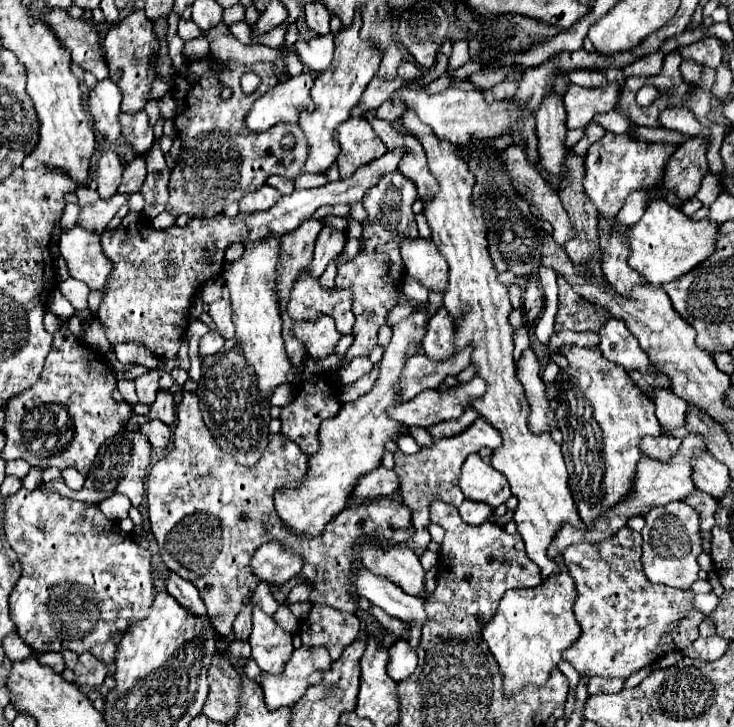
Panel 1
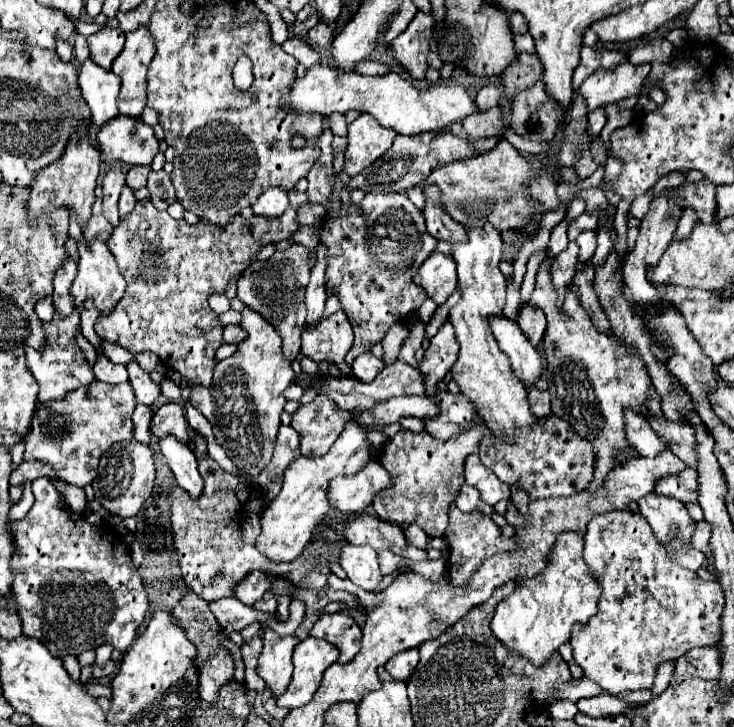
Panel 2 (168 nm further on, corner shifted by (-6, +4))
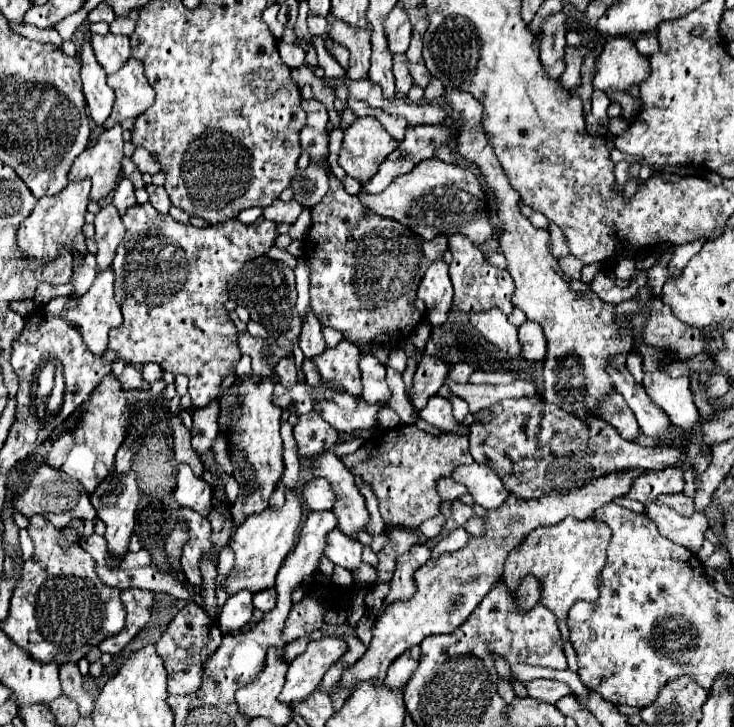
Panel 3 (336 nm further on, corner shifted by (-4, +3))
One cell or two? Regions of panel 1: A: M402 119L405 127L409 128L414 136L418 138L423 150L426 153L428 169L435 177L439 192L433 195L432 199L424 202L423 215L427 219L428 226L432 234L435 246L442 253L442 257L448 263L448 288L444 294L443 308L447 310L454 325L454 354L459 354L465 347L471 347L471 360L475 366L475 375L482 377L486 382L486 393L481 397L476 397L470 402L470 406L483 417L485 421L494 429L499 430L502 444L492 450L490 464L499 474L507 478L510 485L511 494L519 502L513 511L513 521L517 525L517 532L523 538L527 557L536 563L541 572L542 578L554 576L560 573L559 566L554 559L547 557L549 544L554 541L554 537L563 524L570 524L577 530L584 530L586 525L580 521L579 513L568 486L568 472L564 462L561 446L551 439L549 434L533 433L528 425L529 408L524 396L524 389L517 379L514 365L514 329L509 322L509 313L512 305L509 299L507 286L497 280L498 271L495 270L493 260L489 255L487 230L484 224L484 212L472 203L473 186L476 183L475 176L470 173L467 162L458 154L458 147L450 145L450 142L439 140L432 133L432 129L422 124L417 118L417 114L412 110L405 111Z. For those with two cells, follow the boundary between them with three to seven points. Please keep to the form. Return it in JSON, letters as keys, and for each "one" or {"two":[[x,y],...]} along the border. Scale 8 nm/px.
{"A":"one"}

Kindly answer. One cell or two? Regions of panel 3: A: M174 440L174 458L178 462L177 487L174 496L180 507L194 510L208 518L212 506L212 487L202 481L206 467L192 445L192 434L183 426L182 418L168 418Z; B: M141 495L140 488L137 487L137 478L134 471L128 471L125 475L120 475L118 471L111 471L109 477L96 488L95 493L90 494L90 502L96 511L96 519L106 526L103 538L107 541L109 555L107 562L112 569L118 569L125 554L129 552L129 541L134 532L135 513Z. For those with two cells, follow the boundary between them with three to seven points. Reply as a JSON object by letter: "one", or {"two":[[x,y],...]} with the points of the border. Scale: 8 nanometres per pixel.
{"A":{"two":[[178,464],[185,464],[201,479]]},"B":"one"}

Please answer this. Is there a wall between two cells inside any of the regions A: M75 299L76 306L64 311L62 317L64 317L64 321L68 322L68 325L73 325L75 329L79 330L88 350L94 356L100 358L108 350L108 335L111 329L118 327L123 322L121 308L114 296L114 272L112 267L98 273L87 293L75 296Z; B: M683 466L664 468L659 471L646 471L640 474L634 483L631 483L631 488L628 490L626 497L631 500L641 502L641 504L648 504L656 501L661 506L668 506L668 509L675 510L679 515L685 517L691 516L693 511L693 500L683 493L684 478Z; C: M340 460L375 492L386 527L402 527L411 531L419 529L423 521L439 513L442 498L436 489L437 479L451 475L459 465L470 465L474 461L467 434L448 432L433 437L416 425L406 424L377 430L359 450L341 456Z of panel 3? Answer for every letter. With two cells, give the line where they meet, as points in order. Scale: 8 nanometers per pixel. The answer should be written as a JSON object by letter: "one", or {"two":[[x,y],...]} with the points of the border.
{"A":"one","B":{"two":[[682,493],[663,493],[656,500]]},"C":"one"}

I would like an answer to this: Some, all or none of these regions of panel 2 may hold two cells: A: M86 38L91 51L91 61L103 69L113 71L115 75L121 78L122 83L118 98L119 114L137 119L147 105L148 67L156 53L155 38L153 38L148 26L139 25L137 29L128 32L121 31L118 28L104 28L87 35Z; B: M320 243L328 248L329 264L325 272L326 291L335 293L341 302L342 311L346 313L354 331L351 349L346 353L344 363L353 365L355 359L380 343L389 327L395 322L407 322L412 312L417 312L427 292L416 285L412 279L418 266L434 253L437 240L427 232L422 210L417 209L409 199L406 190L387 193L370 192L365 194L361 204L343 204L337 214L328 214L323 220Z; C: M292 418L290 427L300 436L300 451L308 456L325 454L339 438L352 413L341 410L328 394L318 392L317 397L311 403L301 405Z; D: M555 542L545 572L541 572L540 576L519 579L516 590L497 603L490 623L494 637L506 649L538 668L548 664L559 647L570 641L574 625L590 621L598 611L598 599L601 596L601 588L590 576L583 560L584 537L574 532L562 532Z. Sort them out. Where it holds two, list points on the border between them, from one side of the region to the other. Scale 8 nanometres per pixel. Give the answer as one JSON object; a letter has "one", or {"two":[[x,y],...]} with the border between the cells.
{"A":{"two":[[124,32],[124,43],[112,61],[111,69]]},"B":"one","C":"one","D":"one"}

